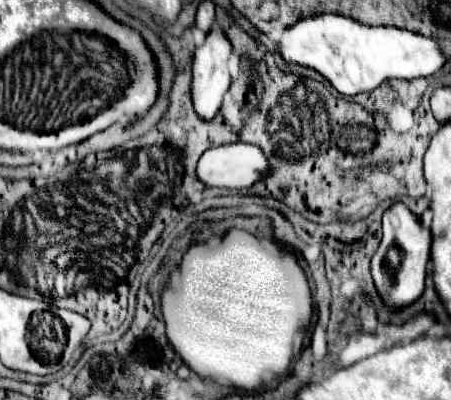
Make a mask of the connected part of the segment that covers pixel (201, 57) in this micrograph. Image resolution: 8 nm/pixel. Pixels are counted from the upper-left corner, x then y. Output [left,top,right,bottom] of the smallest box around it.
[193,27,233,119]

